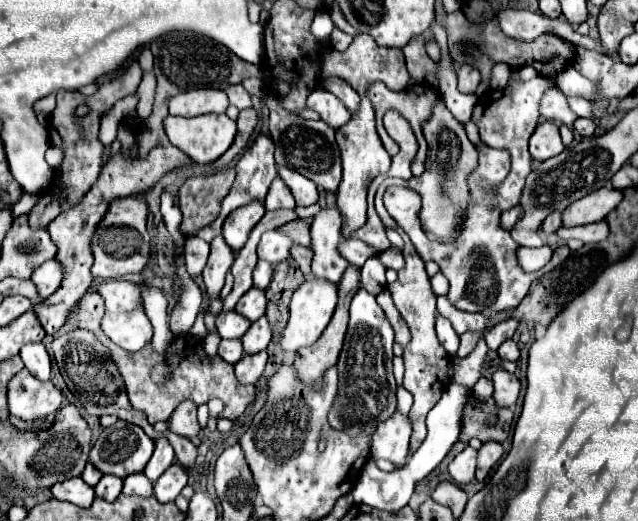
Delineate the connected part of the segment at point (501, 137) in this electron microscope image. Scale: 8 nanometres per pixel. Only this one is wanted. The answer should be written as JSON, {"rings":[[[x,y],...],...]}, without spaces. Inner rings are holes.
{"rings":[[[513,68],[509,84],[501,90],[489,90],[487,94],[483,94],[483,98],[479,100],[479,104],[473,110],[473,122],[479,126],[479,138],[487,146],[505,148],[511,152],[511,172],[501,184],[495,186],[495,202],[497,202],[497,208],[501,208],[503,212],[519,204],[519,196],[525,186],[525,178],[531,172],[531,154],[527,150],[527,142],[539,120],[541,96],[551,86],[551,82],[543,76],[523,82],[523,80],[519,80],[517,74],[519,74],[519,70]]]}

